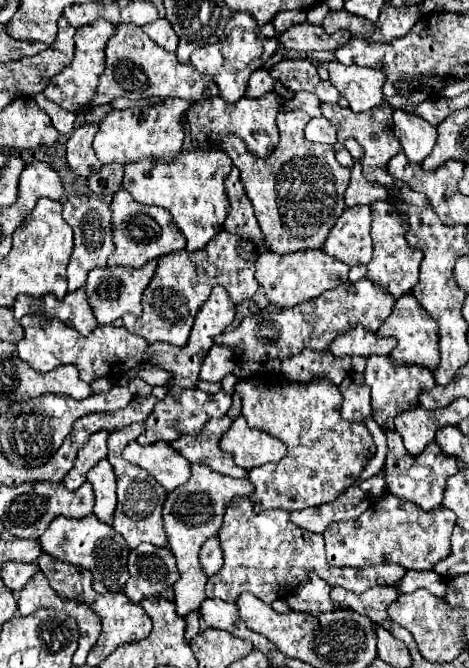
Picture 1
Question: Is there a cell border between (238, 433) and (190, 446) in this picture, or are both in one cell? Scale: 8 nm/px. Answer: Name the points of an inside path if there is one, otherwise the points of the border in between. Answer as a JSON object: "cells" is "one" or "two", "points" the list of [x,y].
{"cells":"two","points":[[233,420],[230,429],[222,435],[219,446],[225,454],[232,455],[236,465],[247,470]]}

